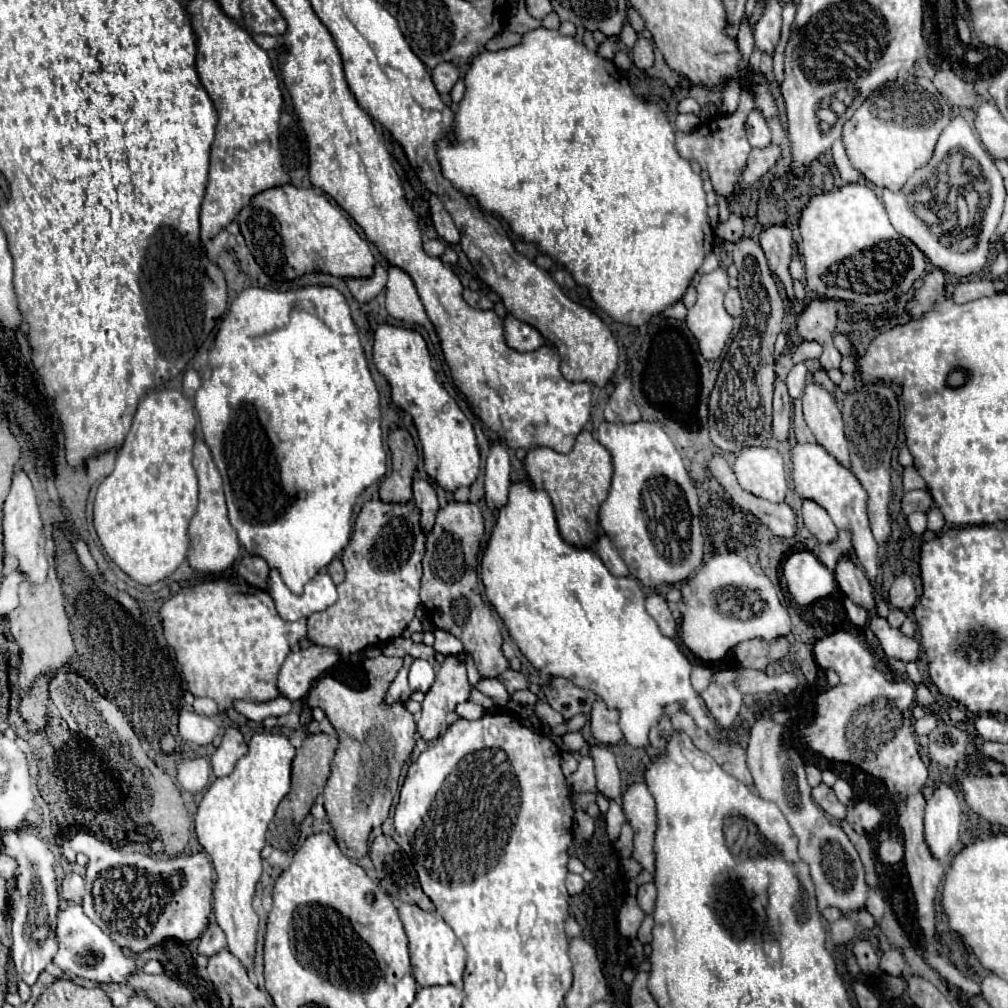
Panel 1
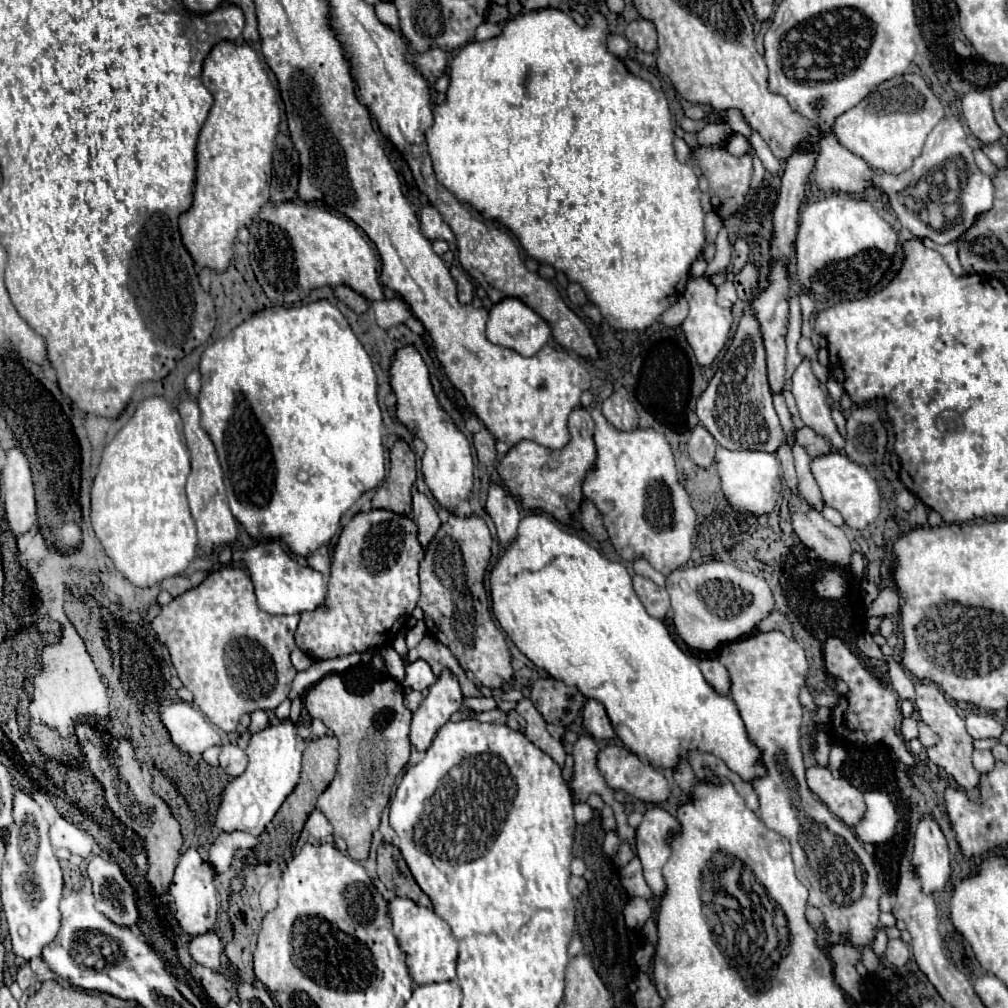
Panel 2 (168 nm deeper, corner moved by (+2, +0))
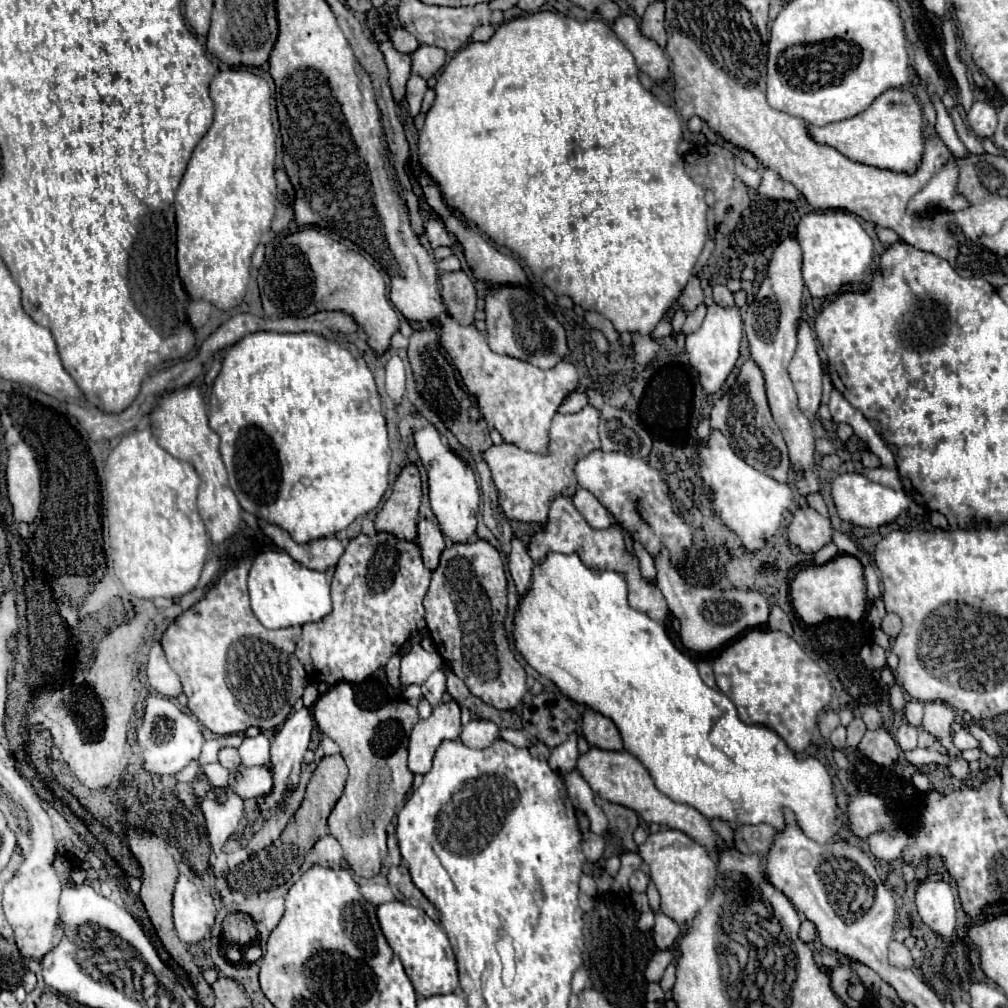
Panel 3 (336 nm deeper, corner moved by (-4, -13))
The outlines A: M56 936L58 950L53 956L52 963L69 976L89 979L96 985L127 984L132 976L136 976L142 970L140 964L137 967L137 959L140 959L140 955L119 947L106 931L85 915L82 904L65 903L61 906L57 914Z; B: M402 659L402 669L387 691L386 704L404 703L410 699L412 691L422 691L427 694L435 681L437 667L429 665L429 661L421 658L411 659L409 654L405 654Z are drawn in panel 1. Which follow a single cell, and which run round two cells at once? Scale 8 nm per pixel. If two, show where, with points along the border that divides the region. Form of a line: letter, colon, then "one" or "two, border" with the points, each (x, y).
A: one
B: two, border (411, 659), (406, 674), (406, 685), (412, 690)

